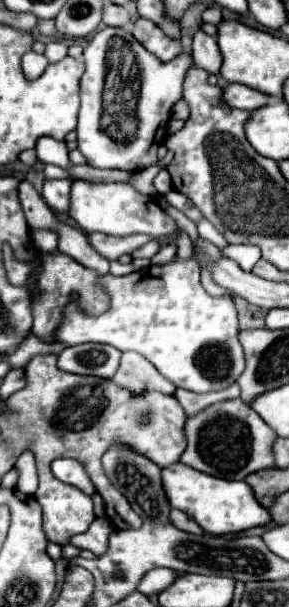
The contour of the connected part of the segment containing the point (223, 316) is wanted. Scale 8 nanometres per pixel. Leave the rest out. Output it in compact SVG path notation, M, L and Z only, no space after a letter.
M174 256L164 266L144 268L122 278L106 274L98 282L110 296L110 308L100 316L90 316L80 310L80 296L74 292L54 342L66 346L100 342L120 352L140 352L162 376L192 392L224 390L238 380L244 370L244 354L238 342L240 330L232 296L210 296L200 282L200 266L194 260Z

